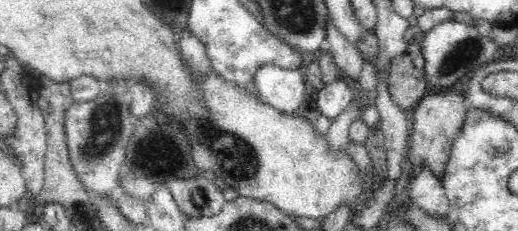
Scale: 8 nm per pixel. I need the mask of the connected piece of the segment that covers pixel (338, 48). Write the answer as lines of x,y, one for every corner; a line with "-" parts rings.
328,21
325,25
326,39
322,48
333,54
336,65
342,70
341,77
357,84
364,65
364,59
358,48
339,33
336,25

